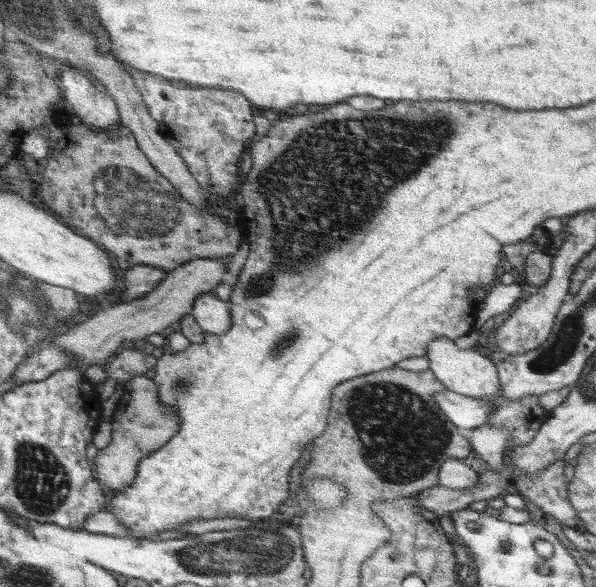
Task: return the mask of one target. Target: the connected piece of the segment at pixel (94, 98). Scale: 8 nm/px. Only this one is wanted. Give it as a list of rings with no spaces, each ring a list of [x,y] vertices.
[[[67,67],[60,73],[60,84],[65,99],[73,106],[83,124],[91,128],[107,129],[119,124],[118,104],[107,92],[99,92],[92,84],[93,79],[80,69]]]

